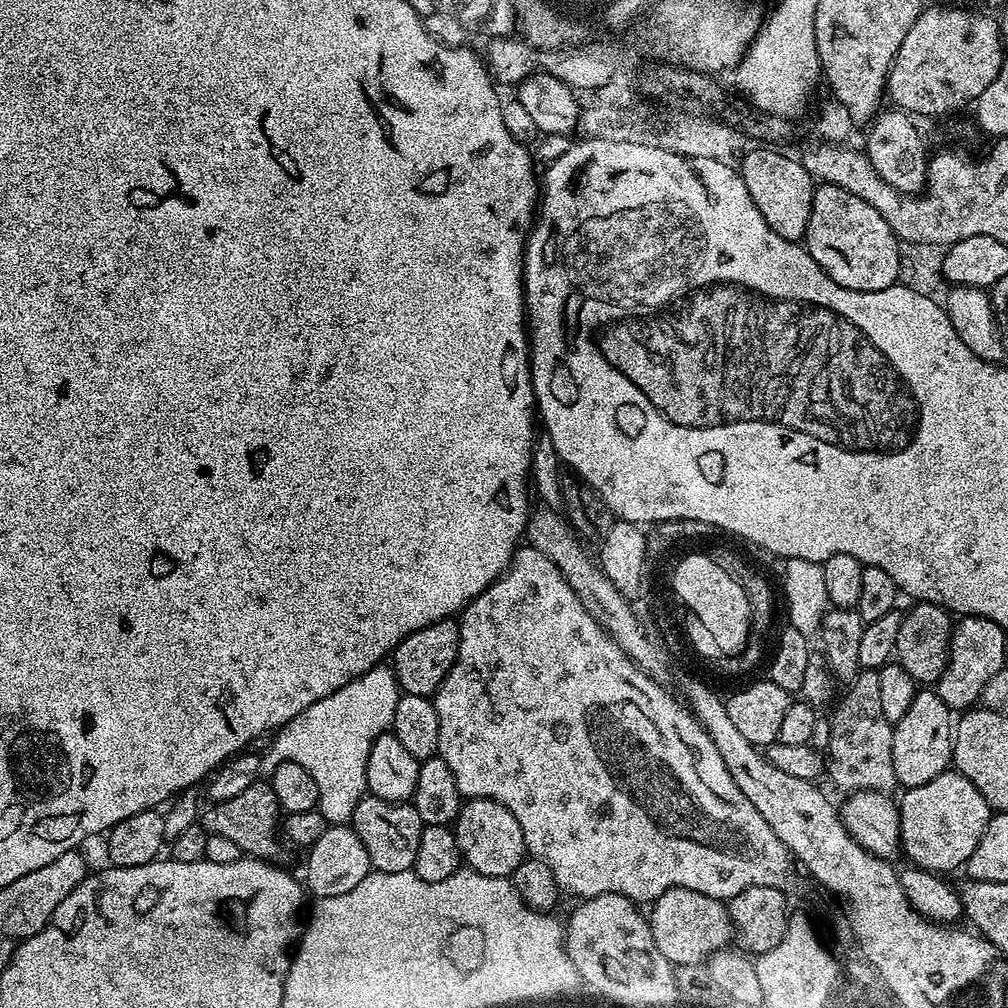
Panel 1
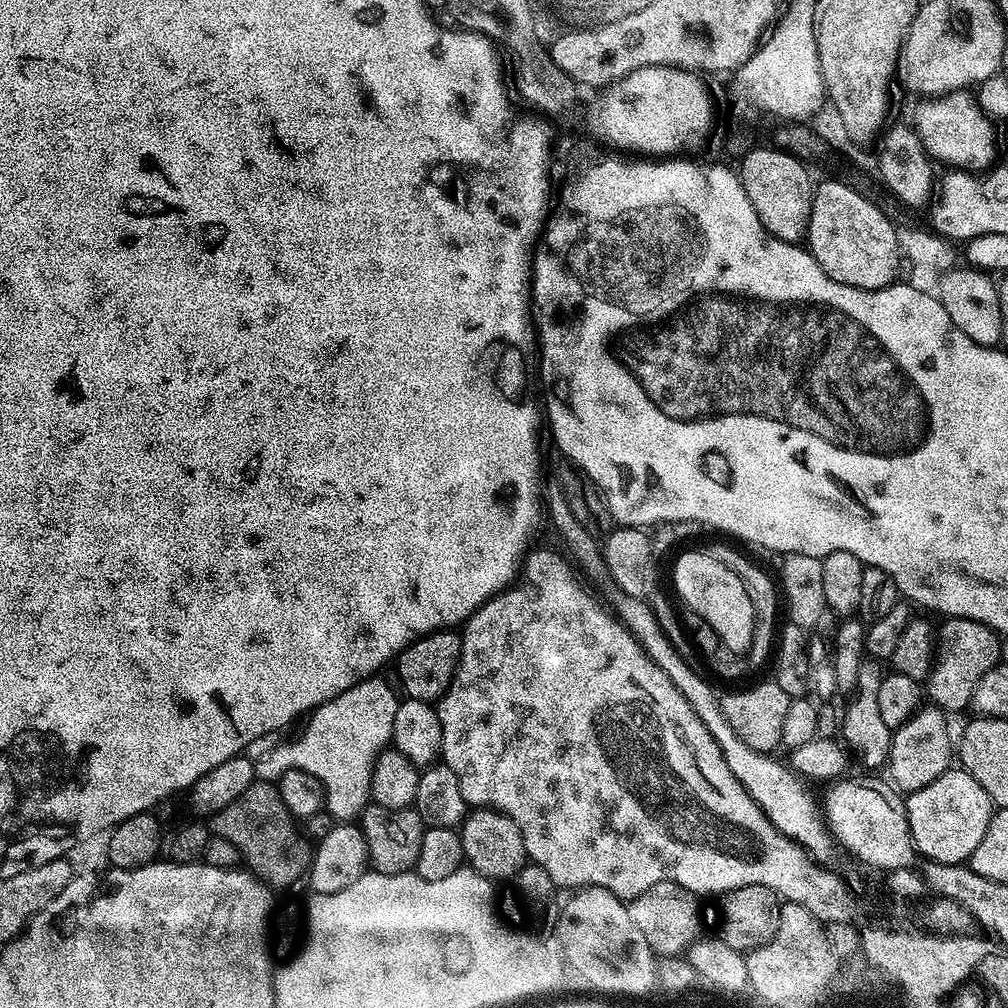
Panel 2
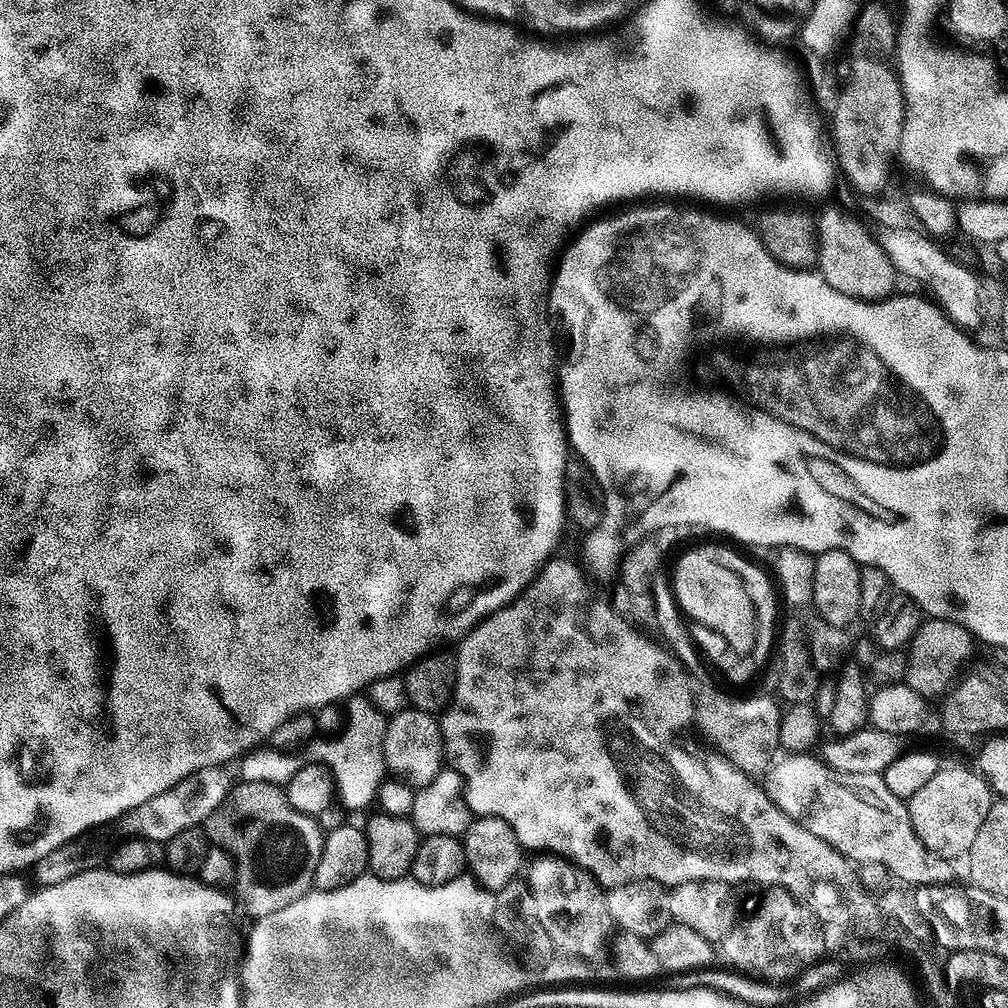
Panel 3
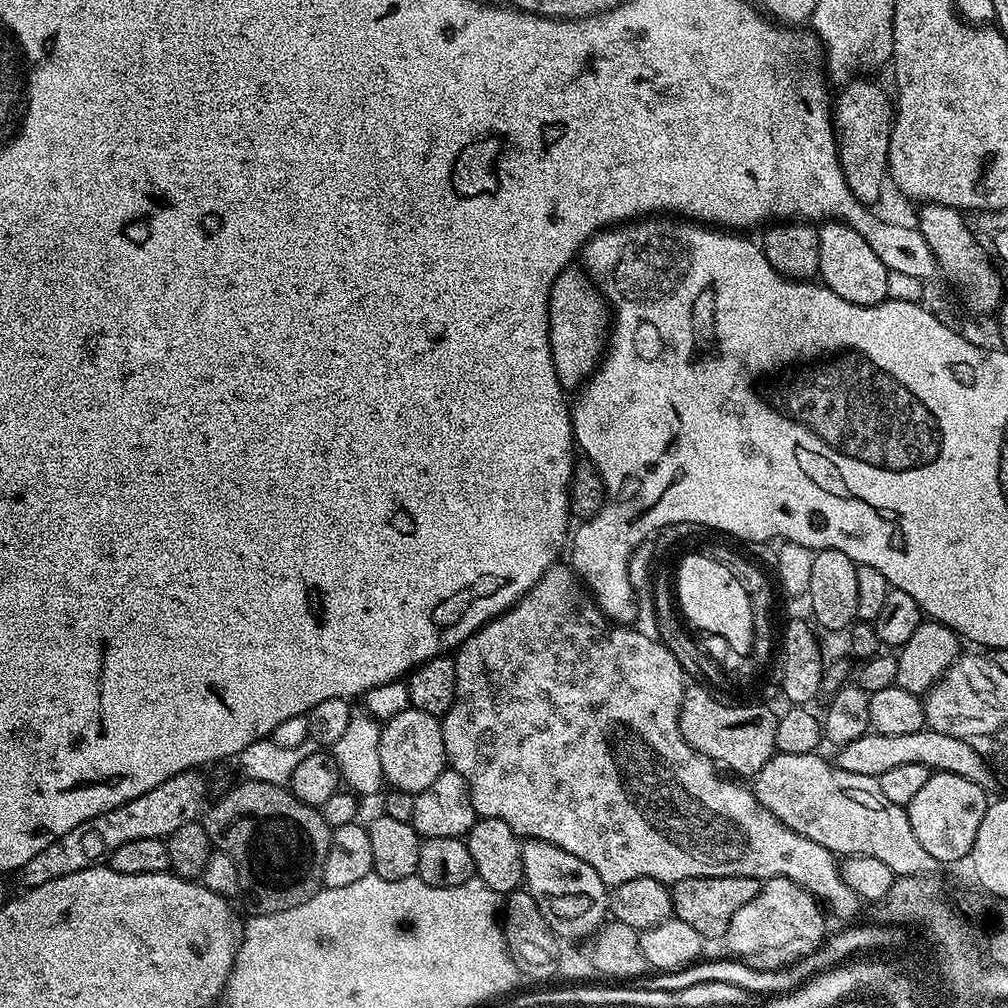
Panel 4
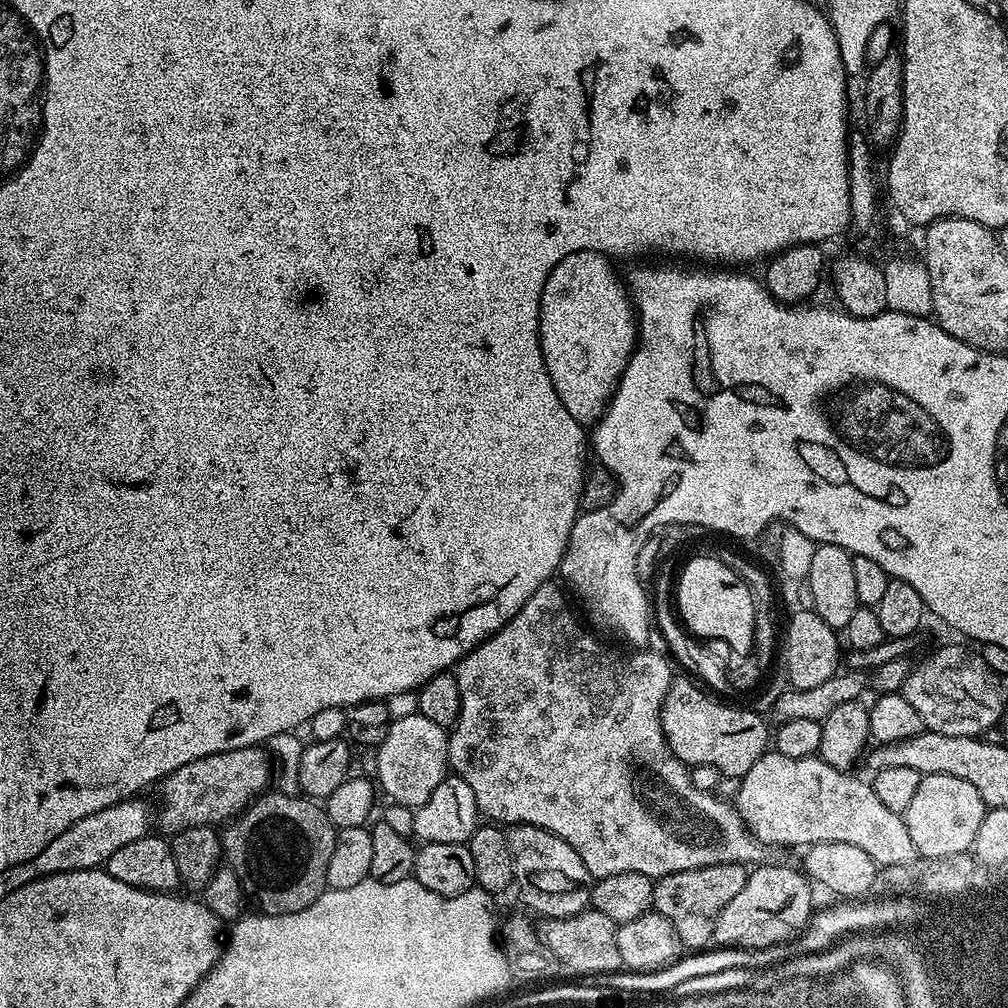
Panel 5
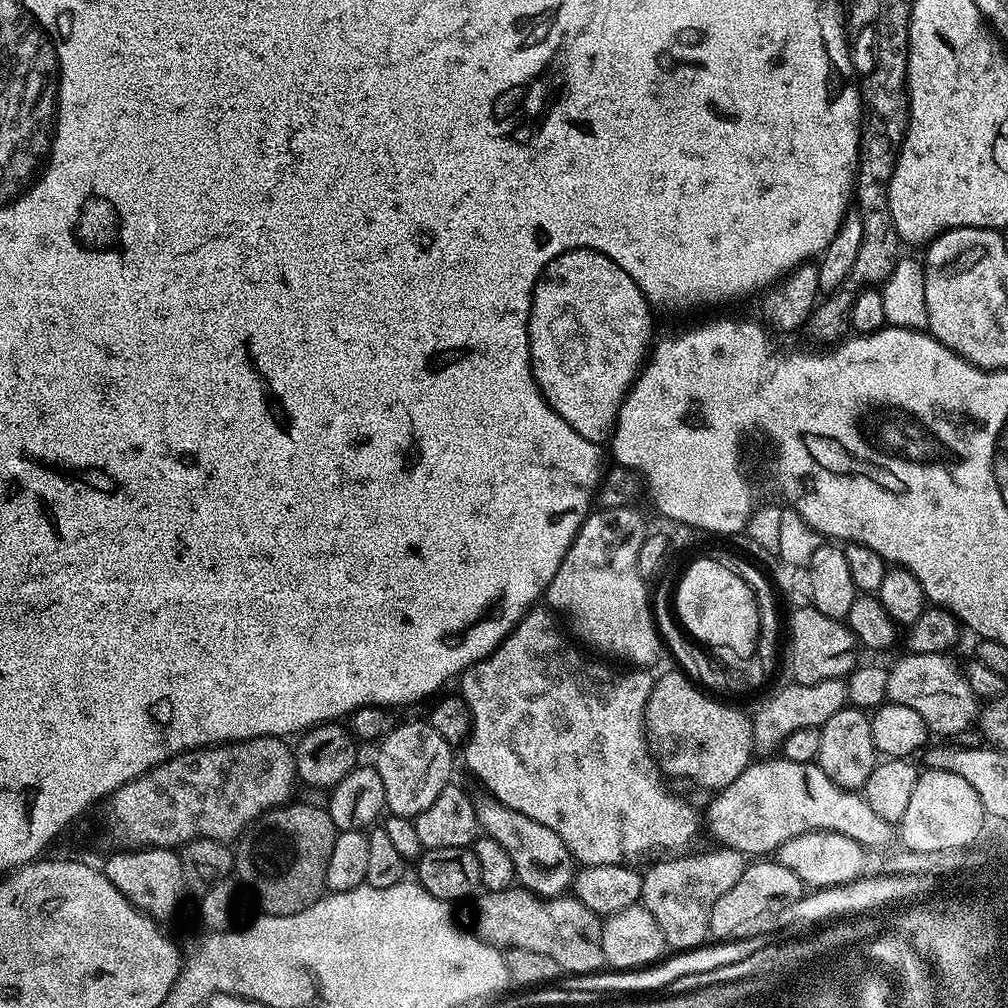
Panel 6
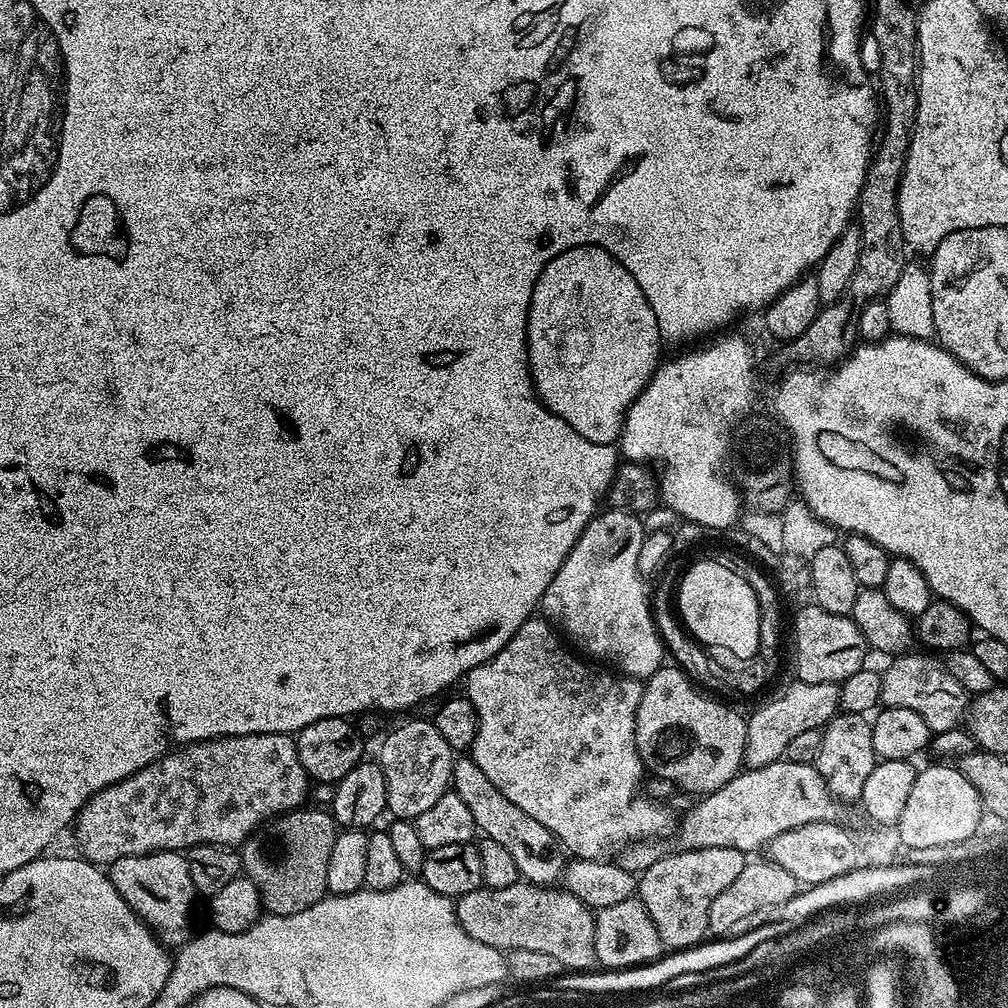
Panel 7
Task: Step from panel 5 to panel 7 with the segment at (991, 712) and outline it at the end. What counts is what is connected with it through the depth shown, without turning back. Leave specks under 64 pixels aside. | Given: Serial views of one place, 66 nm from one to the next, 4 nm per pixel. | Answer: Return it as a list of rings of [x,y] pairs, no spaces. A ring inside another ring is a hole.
[[[900,654],[888,669],[883,669],[880,681],[882,694],[880,704],[885,708],[901,708],[914,710],[914,714],[922,714],[926,718],[926,726],[930,726],[933,734],[942,730],[961,727],[970,703],[970,693],[960,685],[958,678],[948,671],[943,663],[940,664],[931,655],[912,656]]]

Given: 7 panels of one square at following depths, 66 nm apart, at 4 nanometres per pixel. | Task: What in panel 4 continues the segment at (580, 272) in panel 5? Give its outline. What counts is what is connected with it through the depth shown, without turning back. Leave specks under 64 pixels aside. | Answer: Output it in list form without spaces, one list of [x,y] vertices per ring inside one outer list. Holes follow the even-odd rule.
[[[572,270],[565,271],[556,277],[548,301],[550,350],[556,373],[561,385],[564,386],[576,383],[579,385],[597,367],[602,356],[602,337],[606,332],[606,304],[593,291],[585,277],[584,280],[580,276],[575,276]]]

